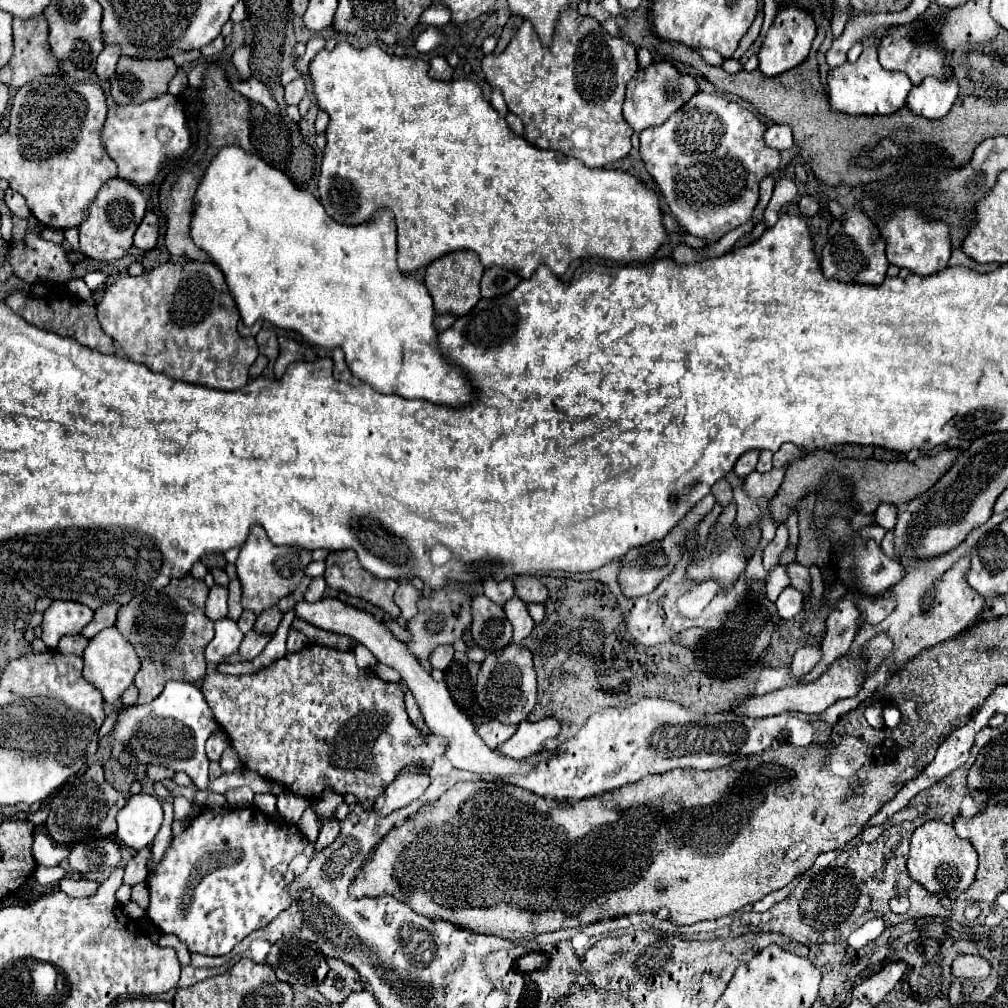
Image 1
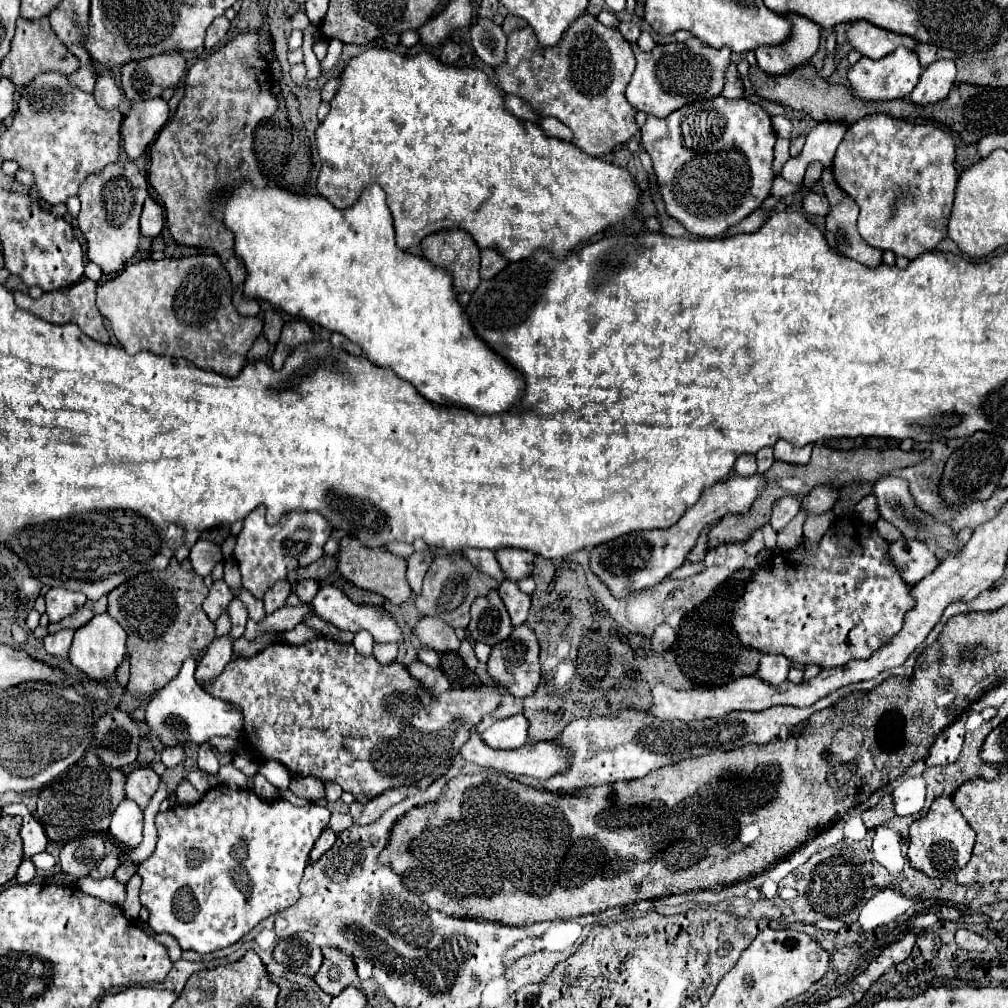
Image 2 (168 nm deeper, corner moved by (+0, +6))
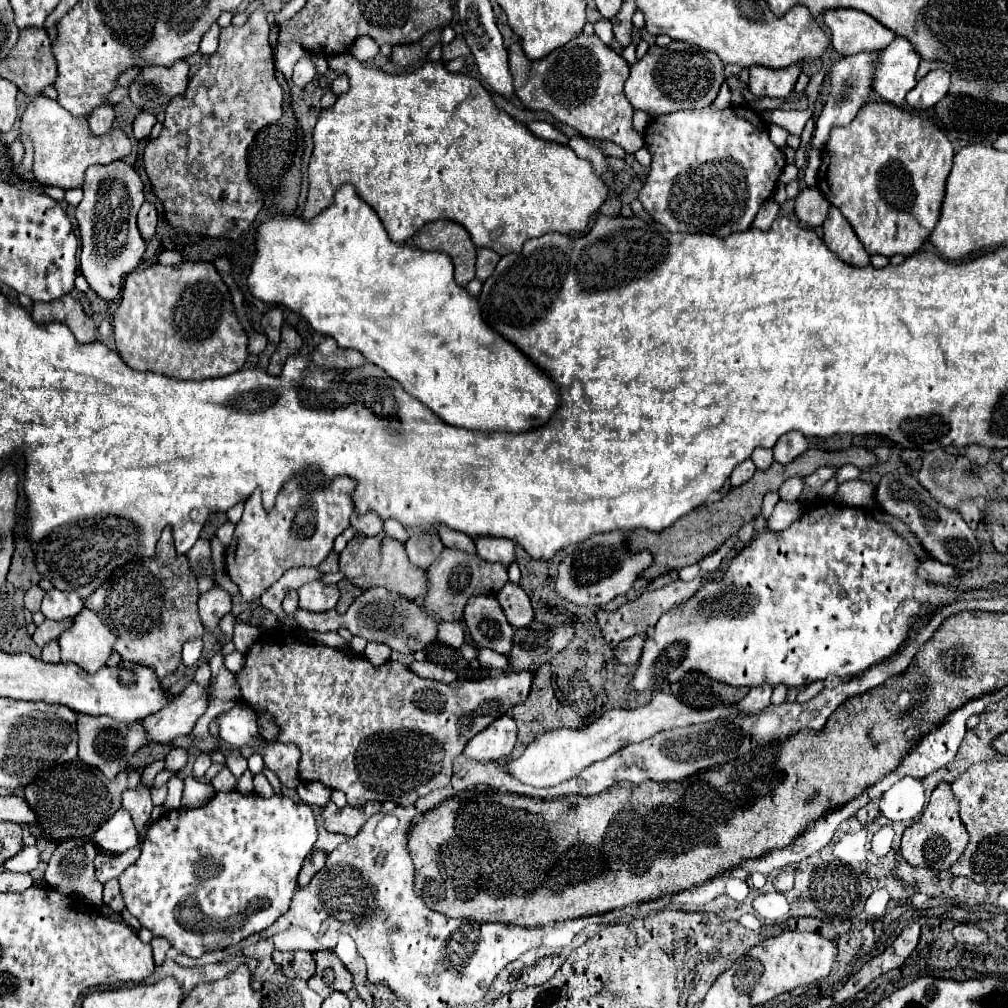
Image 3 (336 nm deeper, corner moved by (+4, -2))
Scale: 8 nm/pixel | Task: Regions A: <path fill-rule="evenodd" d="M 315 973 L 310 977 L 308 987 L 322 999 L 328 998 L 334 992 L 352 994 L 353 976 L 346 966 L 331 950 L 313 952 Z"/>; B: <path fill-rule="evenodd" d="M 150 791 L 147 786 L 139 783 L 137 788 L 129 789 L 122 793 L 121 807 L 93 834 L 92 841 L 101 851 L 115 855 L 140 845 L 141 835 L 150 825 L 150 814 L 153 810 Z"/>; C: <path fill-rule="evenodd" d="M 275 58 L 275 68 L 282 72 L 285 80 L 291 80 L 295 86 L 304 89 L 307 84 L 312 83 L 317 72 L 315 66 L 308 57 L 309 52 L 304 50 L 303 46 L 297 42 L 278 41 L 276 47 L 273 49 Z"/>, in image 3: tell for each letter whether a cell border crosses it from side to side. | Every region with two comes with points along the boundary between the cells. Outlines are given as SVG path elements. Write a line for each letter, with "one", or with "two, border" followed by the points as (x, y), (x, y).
A: one
B: two, border (121, 806), (131, 817), (133, 826), (140, 835)
C: two, border (307, 56), (302, 57), (293, 66), (291, 79)

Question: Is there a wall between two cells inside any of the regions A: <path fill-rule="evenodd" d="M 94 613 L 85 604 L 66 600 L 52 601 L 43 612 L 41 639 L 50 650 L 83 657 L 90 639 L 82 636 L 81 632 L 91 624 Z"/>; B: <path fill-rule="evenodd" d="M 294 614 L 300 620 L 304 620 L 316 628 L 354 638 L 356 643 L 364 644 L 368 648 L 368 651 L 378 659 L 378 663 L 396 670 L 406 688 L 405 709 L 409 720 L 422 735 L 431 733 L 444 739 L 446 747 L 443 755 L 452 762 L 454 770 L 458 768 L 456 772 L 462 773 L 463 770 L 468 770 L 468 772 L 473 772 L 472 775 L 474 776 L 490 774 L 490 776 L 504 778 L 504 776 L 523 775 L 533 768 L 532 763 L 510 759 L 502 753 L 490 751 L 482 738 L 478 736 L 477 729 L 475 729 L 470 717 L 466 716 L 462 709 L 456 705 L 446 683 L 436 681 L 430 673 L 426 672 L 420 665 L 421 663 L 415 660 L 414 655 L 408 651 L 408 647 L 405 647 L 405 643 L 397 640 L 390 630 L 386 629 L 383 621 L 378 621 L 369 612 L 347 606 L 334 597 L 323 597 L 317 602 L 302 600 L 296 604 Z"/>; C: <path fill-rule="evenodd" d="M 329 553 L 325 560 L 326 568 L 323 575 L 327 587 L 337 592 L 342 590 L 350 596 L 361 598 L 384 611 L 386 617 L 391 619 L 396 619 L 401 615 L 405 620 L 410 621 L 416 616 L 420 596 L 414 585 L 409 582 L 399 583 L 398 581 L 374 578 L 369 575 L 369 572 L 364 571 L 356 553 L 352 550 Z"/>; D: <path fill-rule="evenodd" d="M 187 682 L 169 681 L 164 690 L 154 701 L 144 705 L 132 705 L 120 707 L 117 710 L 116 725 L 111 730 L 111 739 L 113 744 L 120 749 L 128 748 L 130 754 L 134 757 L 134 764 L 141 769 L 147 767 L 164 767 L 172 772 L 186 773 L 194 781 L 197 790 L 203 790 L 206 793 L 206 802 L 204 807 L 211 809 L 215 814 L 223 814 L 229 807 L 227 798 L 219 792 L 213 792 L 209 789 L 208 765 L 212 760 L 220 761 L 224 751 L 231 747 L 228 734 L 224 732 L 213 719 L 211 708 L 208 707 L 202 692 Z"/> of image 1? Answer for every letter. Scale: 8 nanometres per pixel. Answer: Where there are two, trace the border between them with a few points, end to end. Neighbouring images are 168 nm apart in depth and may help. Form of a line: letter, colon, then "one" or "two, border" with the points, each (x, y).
A: two, border (80, 635), (64, 635), (55, 648)
B: two, border (406, 690), (413, 696), (429, 732)
C: two, border (399, 583), (393, 593), (393, 602), (401, 614)
D: two, border (219, 728), (207, 738), (204, 745), (205, 754), (211, 760)

